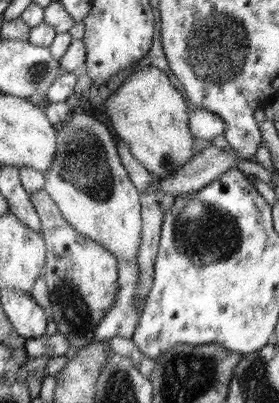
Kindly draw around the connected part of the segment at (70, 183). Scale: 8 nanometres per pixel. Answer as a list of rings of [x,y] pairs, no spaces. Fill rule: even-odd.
[[[74,108],[72,117],[62,123],[58,143],[59,151],[51,168],[44,172],[47,179],[45,191],[76,232],[104,244],[104,249],[111,250],[118,262],[134,259],[142,247],[141,194],[138,194],[122,166],[112,134],[94,116],[86,114],[84,108]]]

